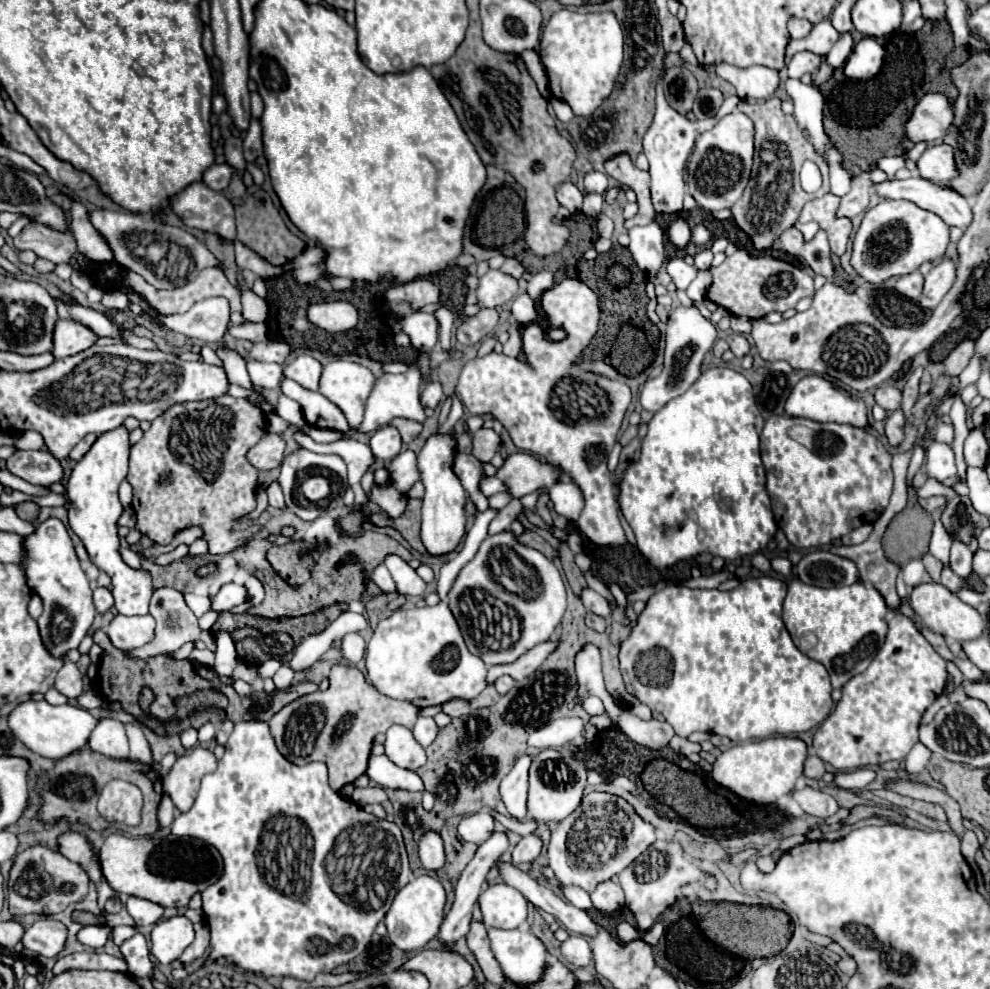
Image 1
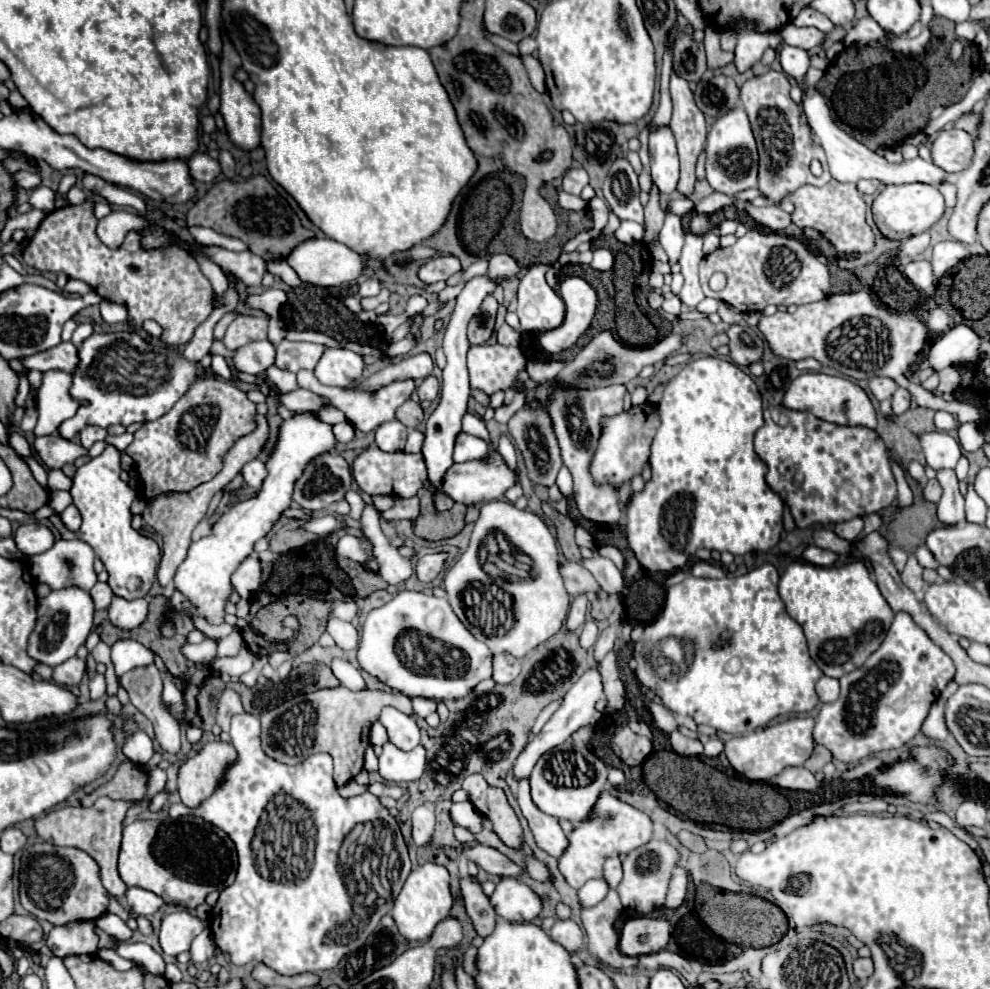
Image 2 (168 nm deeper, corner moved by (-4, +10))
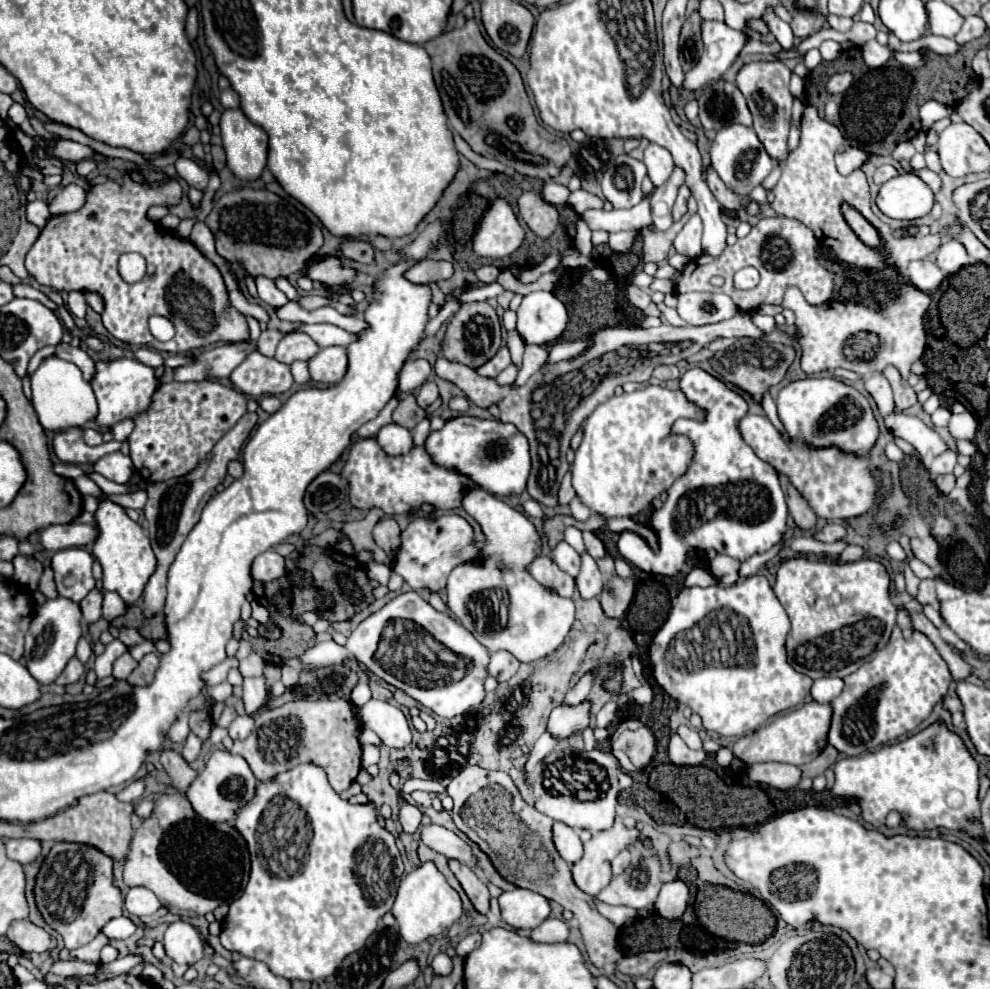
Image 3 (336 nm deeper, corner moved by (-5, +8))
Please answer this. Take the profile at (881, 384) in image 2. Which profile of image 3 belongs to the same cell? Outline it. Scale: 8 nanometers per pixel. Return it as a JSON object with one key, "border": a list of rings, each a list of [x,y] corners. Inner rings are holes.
{"border":[[[871,375],[871,377],[867,377],[865,379],[865,389],[875,399],[875,403],[877,403],[877,407],[879,407],[879,411],[881,411],[883,417],[895,409],[893,395],[891,395],[891,385],[887,383],[887,379],[883,375]]]}

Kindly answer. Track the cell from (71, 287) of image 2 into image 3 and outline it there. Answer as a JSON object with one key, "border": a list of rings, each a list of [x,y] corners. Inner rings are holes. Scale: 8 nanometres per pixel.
{"border":[[[69,291],[69,295],[67,295],[67,309],[75,317],[85,317],[85,309],[87,309],[85,293],[81,293],[81,291]]]}

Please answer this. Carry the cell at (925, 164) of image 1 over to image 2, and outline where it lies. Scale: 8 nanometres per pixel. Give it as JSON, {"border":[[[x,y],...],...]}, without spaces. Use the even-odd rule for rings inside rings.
{"border":[[[964,129],[940,131],[932,143],[932,159],[946,173],[964,171],[974,155],[972,137]]]}

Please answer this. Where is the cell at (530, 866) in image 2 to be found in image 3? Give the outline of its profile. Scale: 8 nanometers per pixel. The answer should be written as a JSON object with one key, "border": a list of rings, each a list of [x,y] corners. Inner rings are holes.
{"border":[[[481,767],[463,769],[447,787],[453,797],[453,819],[457,827],[467,833],[493,861],[497,871],[517,887],[531,889],[547,899],[553,899],[573,911],[579,921],[579,931],[583,935],[589,961],[595,967],[605,967],[607,963],[617,963],[623,953],[617,947],[617,927],[603,917],[593,903],[593,897],[575,887],[571,879],[571,865],[567,865],[551,843],[553,819],[541,815],[535,807],[529,807],[521,797],[511,777],[501,771],[487,771]]]}

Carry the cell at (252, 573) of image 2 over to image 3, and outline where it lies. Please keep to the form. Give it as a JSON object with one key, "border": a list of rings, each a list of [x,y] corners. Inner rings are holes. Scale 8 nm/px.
{"border":[[[265,551],[255,557],[251,565],[251,577],[255,581],[273,581],[279,575],[283,575],[283,567],[285,567],[285,561],[281,555],[273,551]]]}

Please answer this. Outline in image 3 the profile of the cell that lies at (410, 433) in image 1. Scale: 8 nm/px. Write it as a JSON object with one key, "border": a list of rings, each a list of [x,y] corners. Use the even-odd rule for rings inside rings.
{"border":[[[415,395],[401,397],[397,409],[393,411],[393,421],[405,429],[413,429],[419,421],[425,419],[425,411],[417,405]]]}

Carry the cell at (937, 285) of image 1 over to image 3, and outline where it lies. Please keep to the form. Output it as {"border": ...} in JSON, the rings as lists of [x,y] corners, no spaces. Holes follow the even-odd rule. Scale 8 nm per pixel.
{"border":[[[949,239],[945,241],[939,251],[937,251],[937,265],[941,271],[953,275],[957,273],[961,267],[971,265],[971,257],[967,255],[965,247],[957,241],[957,239]]]}

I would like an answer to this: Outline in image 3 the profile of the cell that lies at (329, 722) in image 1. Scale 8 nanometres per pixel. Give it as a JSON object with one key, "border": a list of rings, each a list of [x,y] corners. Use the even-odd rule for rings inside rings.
{"border":[[[317,699],[317,701],[293,701],[293,703],[285,703],[283,707],[277,709],[265,709],[255,717],[255,729],[251,731],[251,735],[243,741],[235,741],[231,753],[243,755],[245,761],[249,763],[253,775],[263,781],[263,779],[271,779],[271,775],[277,775],[279,771],[289,771],[295,765],[313,761],[319,763],[327,775],[329,775],[329,783],[337,793],[343,793],[357,777],[359,769],[361,769],[361,743],[359,743],[359,733],[361,733],[361,721],[355,713],[355,707],[351,701],[347,699],[337,699],[337,701],[329,701],[329,699]]]}

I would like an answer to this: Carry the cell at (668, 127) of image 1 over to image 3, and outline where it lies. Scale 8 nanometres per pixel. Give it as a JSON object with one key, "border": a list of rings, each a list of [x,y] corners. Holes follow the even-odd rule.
{"border":[[[649,143],[649,147],[645,149],[643,163],[647,165],[649,179],[653,181],[655,187],[661,187],[671,177],[673,169],[675,169],[671,153],[665,147],[659,147],[657,143]]]}

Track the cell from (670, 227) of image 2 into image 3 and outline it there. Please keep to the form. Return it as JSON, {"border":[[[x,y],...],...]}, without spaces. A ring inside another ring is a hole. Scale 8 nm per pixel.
{"border":[[[675,167],[671,179],[663,185],[663,187],[657,187],[649,201],[651,201],[651,215],[653,215],[653,225],[659,229],[659,231],[667,231],[675,221],[673,221],[673,203],[675,203],[675,197],[677,197],[677,189],[685,183],[683,181],[685,175],[683,171],[679,171],[679,167]]]}

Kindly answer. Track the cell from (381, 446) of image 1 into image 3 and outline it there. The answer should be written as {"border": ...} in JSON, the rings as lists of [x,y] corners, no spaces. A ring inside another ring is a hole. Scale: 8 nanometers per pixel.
{"border":[[[389,423],[385,425],[379,433],[377,433],[377,441],[383,447],[385,453],[389,455],[403,455],[413,447],[413,439],[411,439],[411,431],[397,425],[397,423]]]}

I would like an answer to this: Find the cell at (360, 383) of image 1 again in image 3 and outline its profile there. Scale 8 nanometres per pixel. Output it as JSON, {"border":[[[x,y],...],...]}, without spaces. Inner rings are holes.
{"border":[[[325,347],[309,361],[311,379],[325,385],[335,385],[347,373],[347,349],[345,347]]]}

